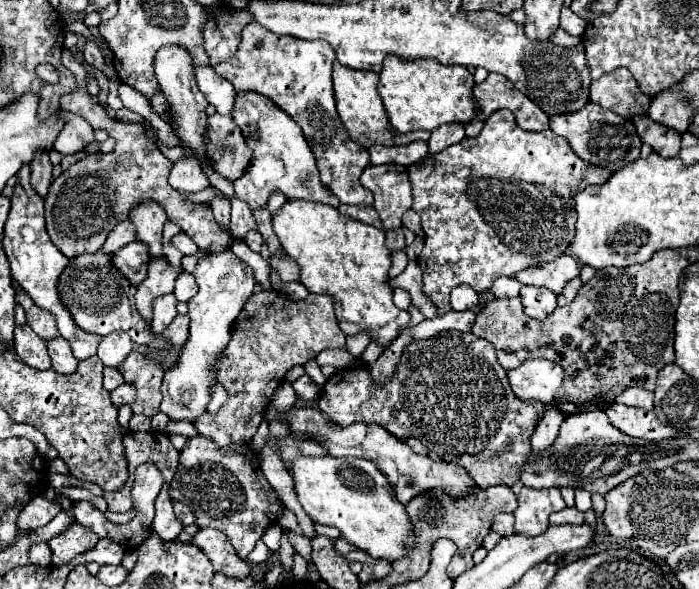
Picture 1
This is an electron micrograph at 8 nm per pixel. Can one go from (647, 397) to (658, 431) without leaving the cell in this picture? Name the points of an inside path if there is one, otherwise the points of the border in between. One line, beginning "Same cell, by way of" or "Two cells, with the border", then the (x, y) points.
Two cells, with the border (615, 402), (626, 404), (627, 406), (632, 407), (641, 407), (644, 408), (646, 411), (652, 411)

